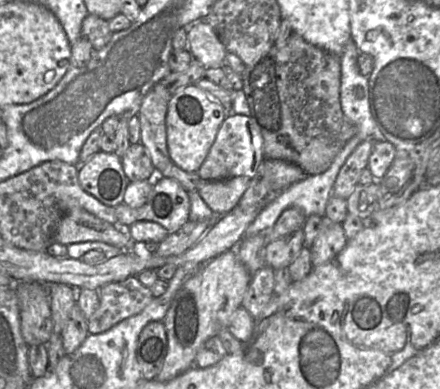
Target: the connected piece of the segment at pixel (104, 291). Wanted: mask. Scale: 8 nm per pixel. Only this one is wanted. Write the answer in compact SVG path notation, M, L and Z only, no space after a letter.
M137 276L98 289L99 306L87 320L89 334L103 333L119 322L140 314L153 300L152 291Z

